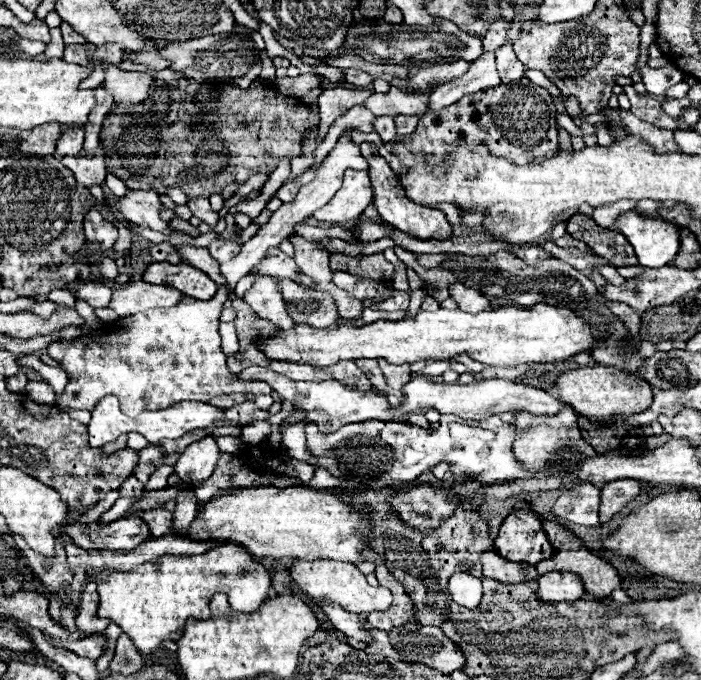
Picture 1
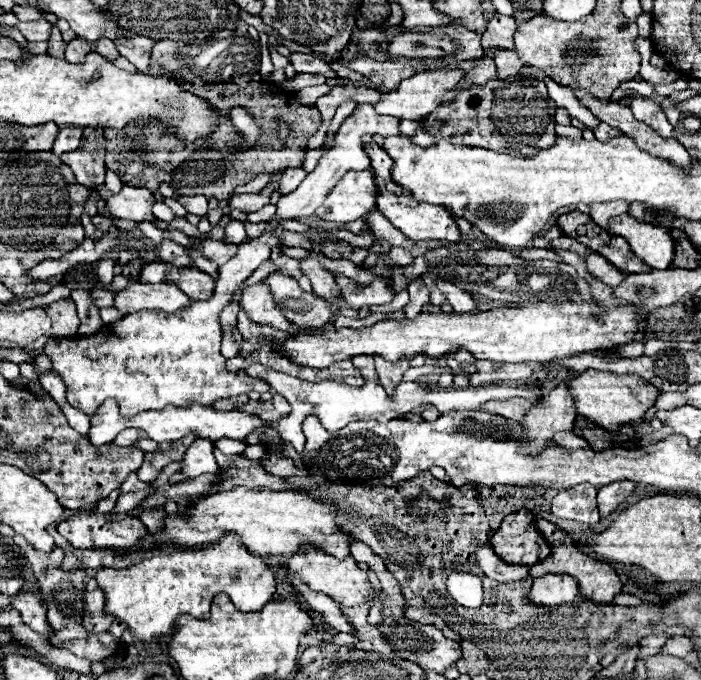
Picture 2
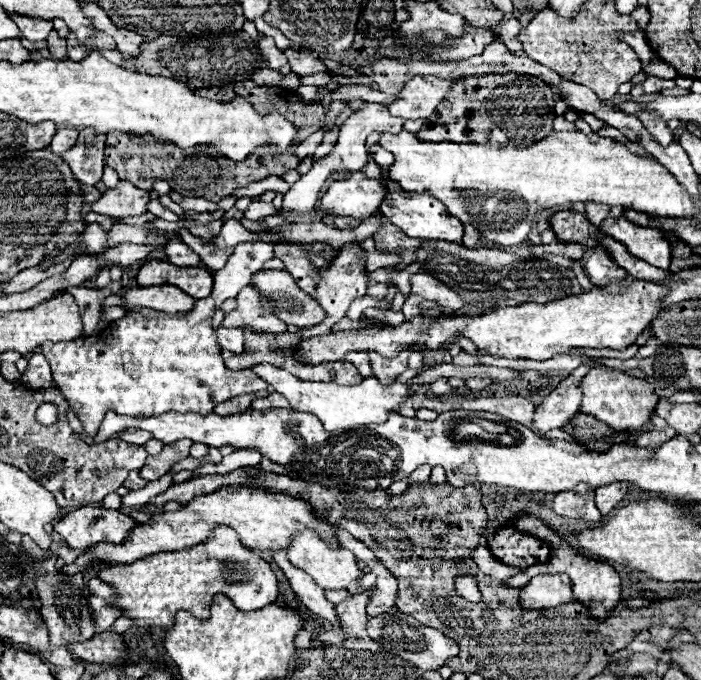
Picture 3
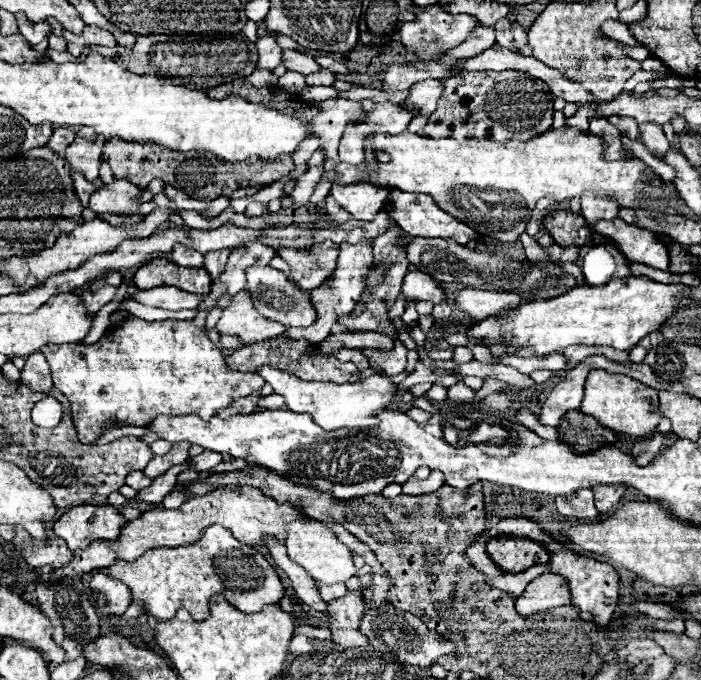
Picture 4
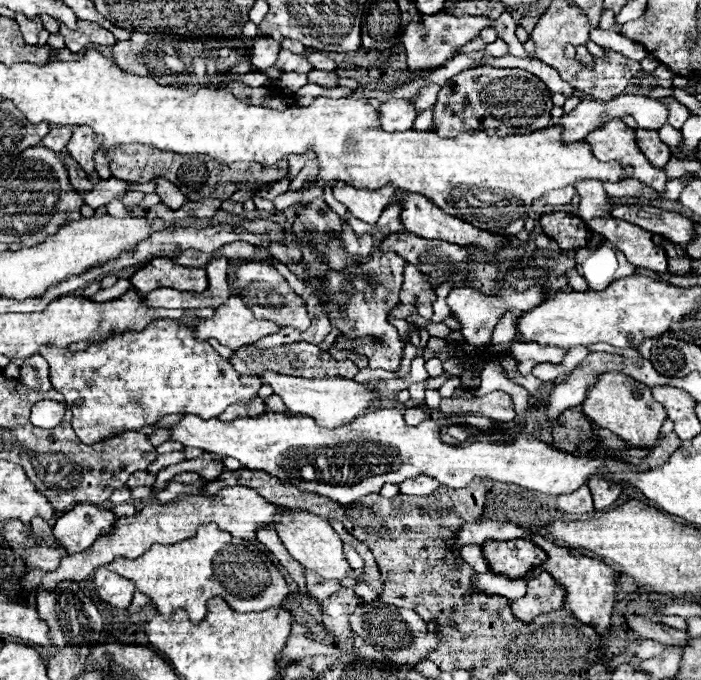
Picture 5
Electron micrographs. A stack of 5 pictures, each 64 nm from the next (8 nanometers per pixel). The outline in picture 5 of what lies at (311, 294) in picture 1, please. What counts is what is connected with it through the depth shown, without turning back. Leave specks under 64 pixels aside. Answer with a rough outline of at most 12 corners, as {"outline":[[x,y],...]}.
{"outline":[[244,264],[236,290],[256,318],[306,330],[310,316],[270,264]]}

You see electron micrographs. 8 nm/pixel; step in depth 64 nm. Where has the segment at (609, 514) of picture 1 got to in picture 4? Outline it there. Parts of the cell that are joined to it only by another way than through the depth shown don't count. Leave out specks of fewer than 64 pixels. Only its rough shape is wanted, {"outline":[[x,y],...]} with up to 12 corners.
{"outline":[[594,486],[596,508],[608,512],[626,486]]}

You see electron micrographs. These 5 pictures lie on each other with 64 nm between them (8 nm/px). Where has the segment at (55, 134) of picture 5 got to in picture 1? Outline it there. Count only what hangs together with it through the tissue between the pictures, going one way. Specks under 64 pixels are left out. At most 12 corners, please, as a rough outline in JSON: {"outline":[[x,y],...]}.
{"outline":[[84,128],[62,132],[56,156],[80,154]]}

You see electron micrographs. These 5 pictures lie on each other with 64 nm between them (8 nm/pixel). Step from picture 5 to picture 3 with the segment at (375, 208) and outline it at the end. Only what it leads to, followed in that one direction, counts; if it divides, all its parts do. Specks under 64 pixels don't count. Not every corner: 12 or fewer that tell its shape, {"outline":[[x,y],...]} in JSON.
{"outline":[[364,172],[334,180],[318,210],[366,220],[386,188]]}

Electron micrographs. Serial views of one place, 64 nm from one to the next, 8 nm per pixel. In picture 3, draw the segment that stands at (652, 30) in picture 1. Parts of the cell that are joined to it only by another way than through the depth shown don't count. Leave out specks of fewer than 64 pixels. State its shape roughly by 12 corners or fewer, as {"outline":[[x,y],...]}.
{"outline":[[638,6],[630,14],[638,22],[638,30],[644,32],[648,22],[650,14],[648,8]]}

